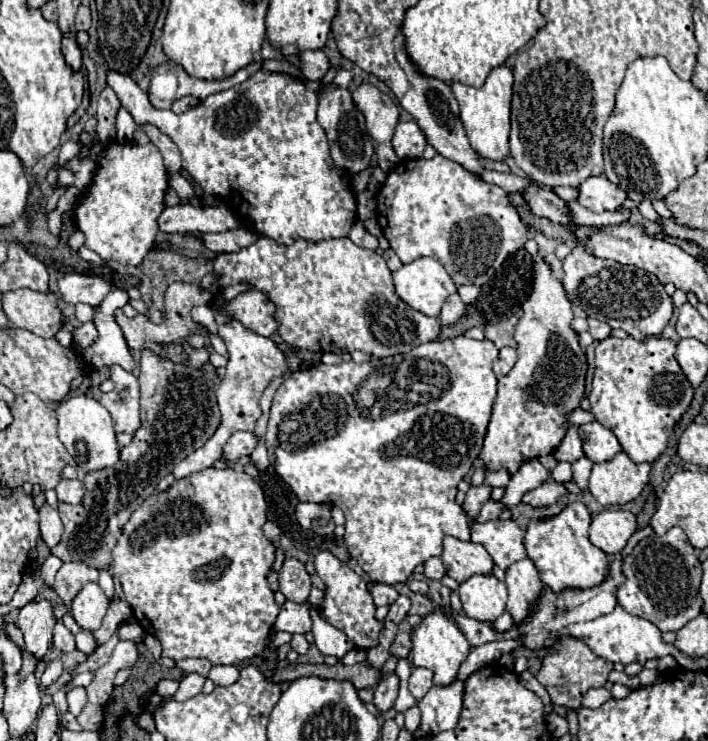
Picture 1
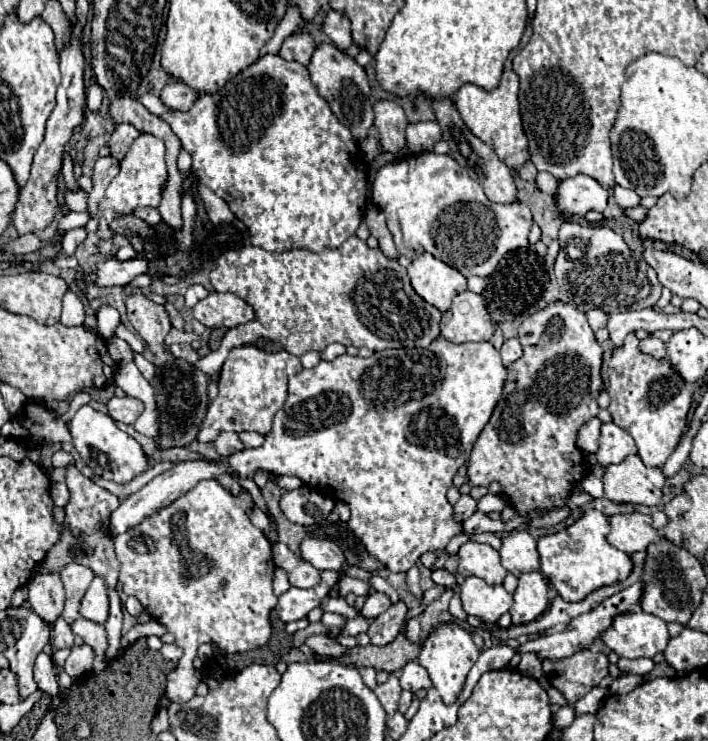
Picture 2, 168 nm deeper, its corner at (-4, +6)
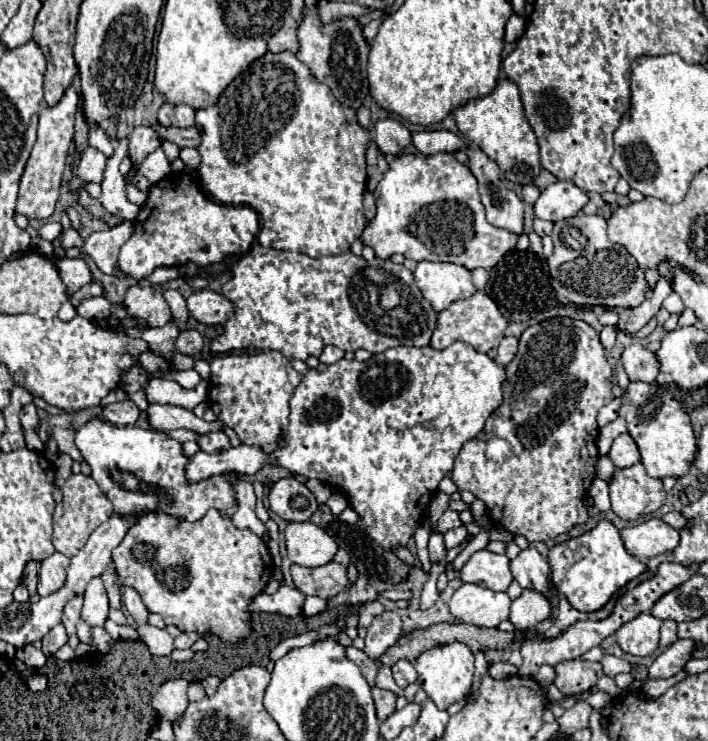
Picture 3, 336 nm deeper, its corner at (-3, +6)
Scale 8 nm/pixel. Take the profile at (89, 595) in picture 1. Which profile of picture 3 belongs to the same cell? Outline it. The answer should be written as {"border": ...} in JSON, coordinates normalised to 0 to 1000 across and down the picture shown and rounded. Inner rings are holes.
{"border":[[[133,779],[119,798],[116,835],[130,846],[136,843],[144,846],[147,838],[153,835],[153,806],[150,806],[150,795],[141,779]]]}

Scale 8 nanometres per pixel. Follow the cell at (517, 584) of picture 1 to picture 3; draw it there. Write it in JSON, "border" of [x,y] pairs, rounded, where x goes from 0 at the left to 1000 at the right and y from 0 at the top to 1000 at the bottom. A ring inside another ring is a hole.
{"border":[[[743,795],[726,814],[720,822],[720,841],[732,849],[732,852],[746,852],[751,846],[757,846],[760,841],[766,841],[768,835],[774,835],[780,827],[780,819],[774,814],[774,808],[757,798]]]}

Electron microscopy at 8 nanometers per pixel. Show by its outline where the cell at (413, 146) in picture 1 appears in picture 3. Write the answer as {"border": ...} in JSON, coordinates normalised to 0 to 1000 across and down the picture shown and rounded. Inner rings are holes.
{"border":[[[593,177],[582,182],[585,198],[599,206],[599,209],[610,209],[610,206],[641,206],[650,204],[655,190],[636,177]]]}

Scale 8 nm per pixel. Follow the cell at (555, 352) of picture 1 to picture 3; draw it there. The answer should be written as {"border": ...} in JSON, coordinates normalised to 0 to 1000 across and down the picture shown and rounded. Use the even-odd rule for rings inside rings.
{"border":[[[785,428],[751,439],[737,449],[732,476],[715,493],[715,514],[709,517],[712,544],[692,560],[678,584],[678,592],[688,592],[686,598],[658,598],[653,611],[644,614],[636,638],[647,660],[658,660],[684,676],[695,711],[737,722],[746,730],[777,730],[831,703],[825,668],[842,644],[842,560],[847,549],[864,541],[862,509],[864,495],[853,479],[845,447],[831,436]]]}

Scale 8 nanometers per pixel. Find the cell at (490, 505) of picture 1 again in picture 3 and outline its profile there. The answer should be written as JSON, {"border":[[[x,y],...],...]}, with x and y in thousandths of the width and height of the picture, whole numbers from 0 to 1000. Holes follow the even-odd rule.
{"border":[[[644,711],[644,714],[636,714],[633,719],[627,719],[627,735],[630,735],[630,741],[647,738],[658,727],[658,722],[661,722],[661,717],[655,711]]]}

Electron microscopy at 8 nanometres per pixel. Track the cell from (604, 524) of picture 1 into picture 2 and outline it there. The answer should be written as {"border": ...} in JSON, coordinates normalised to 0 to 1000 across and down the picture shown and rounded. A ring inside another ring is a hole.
{"border":[[[900,690],[871,692],[860,698],[860,709],[863,709],[863,717],[857,722],[857,730],[886,749],[897,744],[911,744],[917,733],[925,733],[934,727],[931,719],[919,711],[919,698],[905,695]]]}

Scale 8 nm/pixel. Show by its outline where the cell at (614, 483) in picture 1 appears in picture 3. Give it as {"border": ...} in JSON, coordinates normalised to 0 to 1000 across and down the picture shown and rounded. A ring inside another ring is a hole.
{"border":[[[907,625],[870,633],[862,649],[864,690],[881,703],[898,703],[907,695],[924,692],[941,676],[941,663],[932,646],[915,644]]]}

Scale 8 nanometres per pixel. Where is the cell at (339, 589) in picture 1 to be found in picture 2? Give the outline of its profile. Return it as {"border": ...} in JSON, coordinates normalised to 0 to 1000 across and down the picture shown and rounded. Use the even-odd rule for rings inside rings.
{"border":[[[434,725],[425,733],[425,752],[436,757],[445,768],[465,768],[465,771],[484,771],[487,749],[484,744],[465,727],[442,727]]]}

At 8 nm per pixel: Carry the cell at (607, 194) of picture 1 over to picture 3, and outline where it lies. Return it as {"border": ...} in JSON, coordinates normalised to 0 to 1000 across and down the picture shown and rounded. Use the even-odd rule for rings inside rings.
{"border":[[[785,244],[782,250],[771,252],[760,271],[754,274],[754,290],[768,298],[794,298],[802,293],[811,293],[822,285],[822,279],[831,274],[831,266],[822,255],[816,255],[805,244]]]}

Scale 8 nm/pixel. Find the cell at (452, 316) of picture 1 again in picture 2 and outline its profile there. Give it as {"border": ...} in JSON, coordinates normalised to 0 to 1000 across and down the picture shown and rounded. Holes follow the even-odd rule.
{"border":[[[665,393],[648,395],[640,404],[640,412],[626,422],[623,452],[640,463],[691,460],[696,452],[696,439],[691,433],[682,401]]]}

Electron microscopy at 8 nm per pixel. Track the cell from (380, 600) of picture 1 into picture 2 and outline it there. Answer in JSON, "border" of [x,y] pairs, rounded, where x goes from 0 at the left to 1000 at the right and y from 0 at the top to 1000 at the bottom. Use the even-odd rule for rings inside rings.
{"border":[[[530,800],[518,808],[516,819],[510,822],[510,830],[513,833],[532,833],[538,830],[541,825],[547,825],[552,819],[552,808],[544,803],[544,800]]]}

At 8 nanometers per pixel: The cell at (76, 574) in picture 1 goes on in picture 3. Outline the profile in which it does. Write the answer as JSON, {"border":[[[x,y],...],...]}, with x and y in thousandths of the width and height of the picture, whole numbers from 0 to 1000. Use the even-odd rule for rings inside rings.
{"border":[[[105,806],[102,811],[93,814],[90,819],[90,830],[88,830],[88,843],[93,846],[93,854],[96,857],[105,857],[107,854],[107,841],[113,835],[113,822],[116,822],[116,806]]]}

